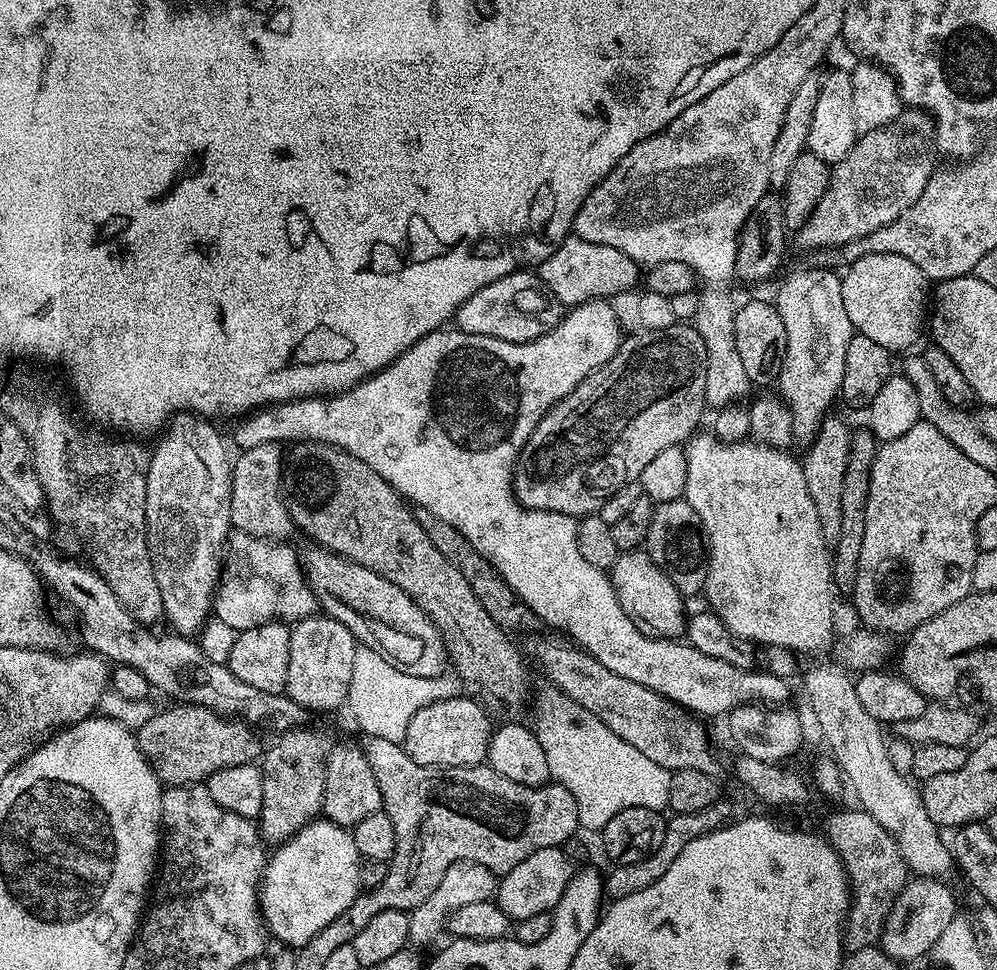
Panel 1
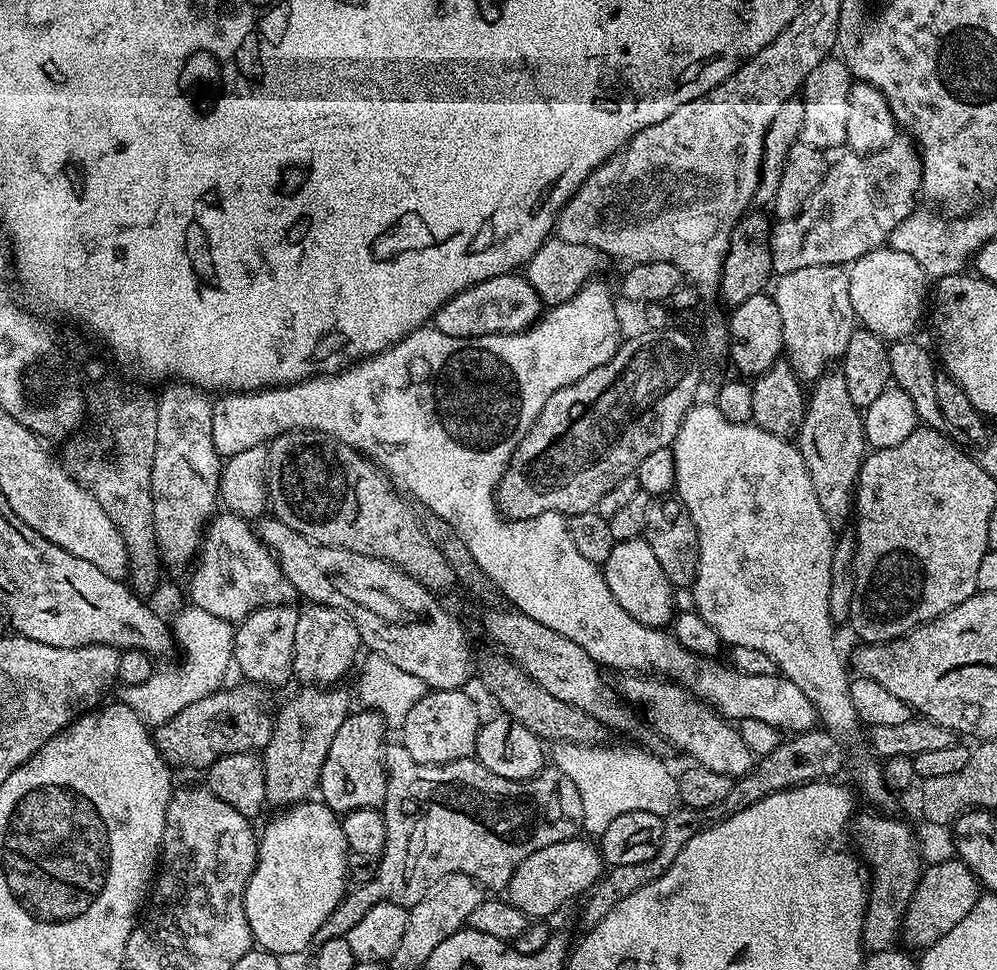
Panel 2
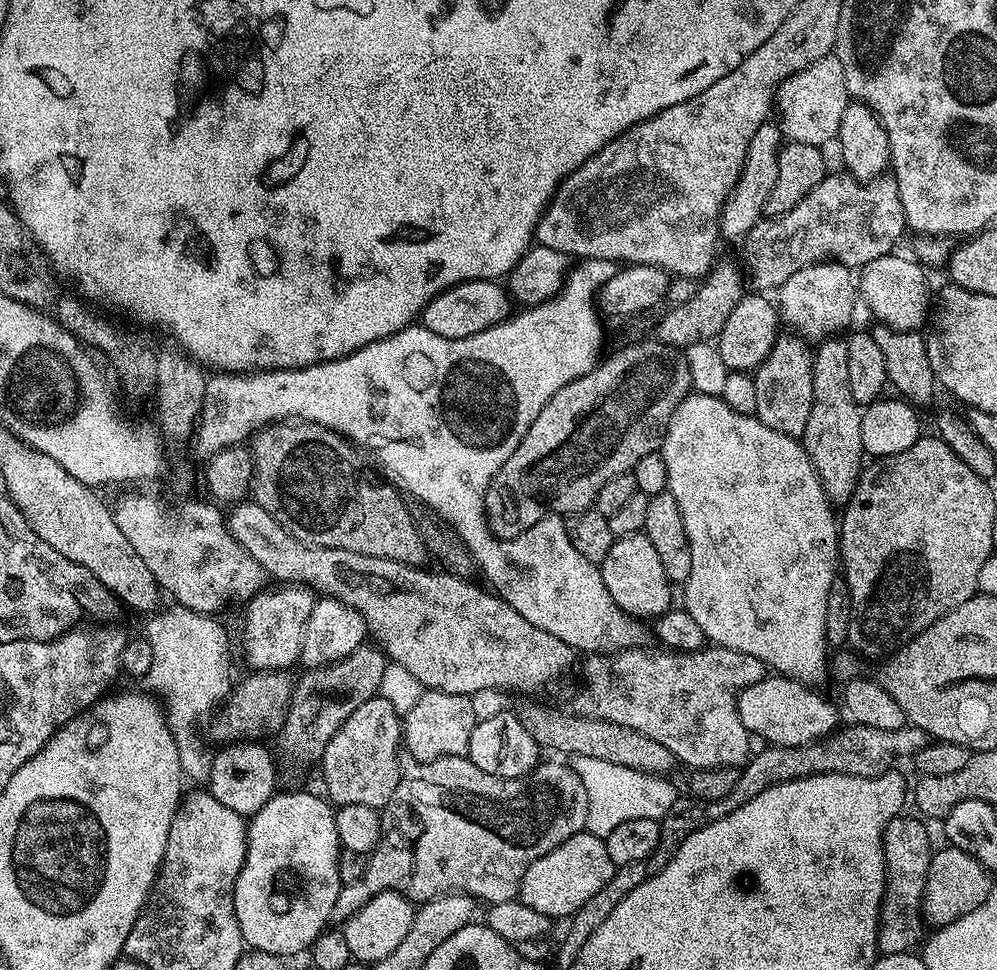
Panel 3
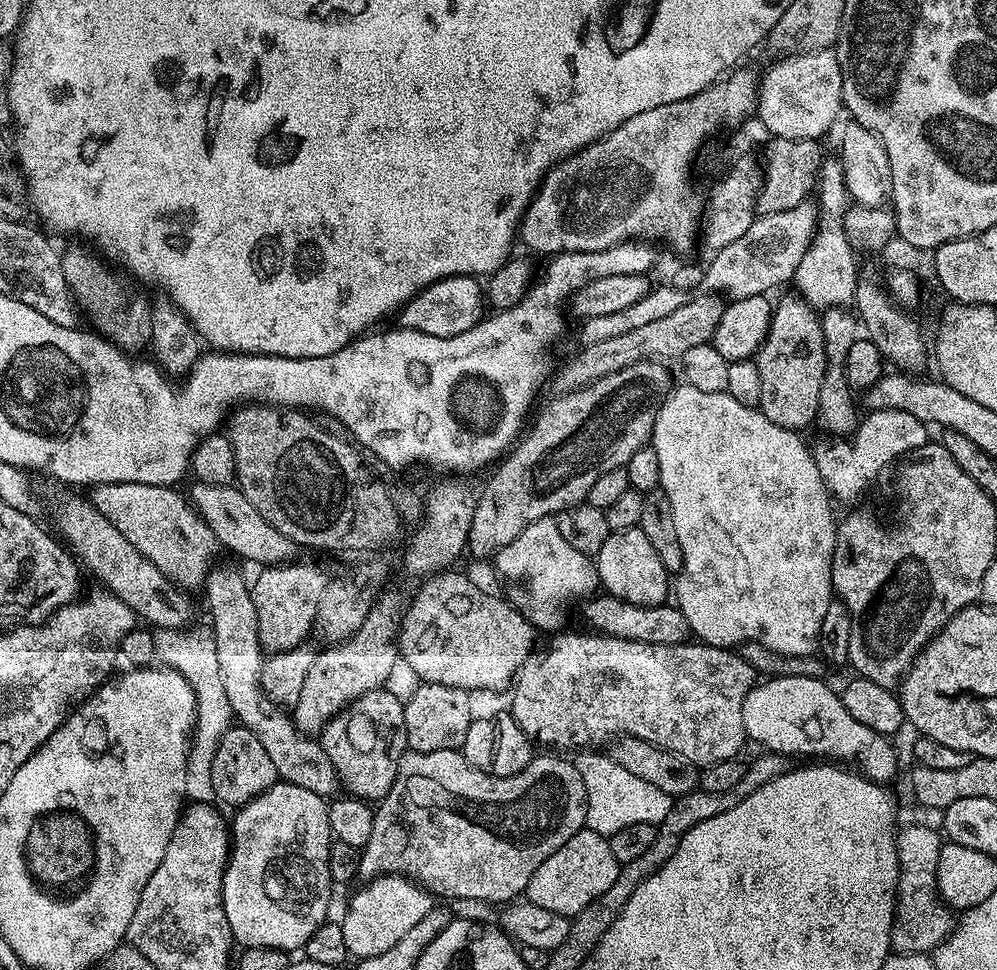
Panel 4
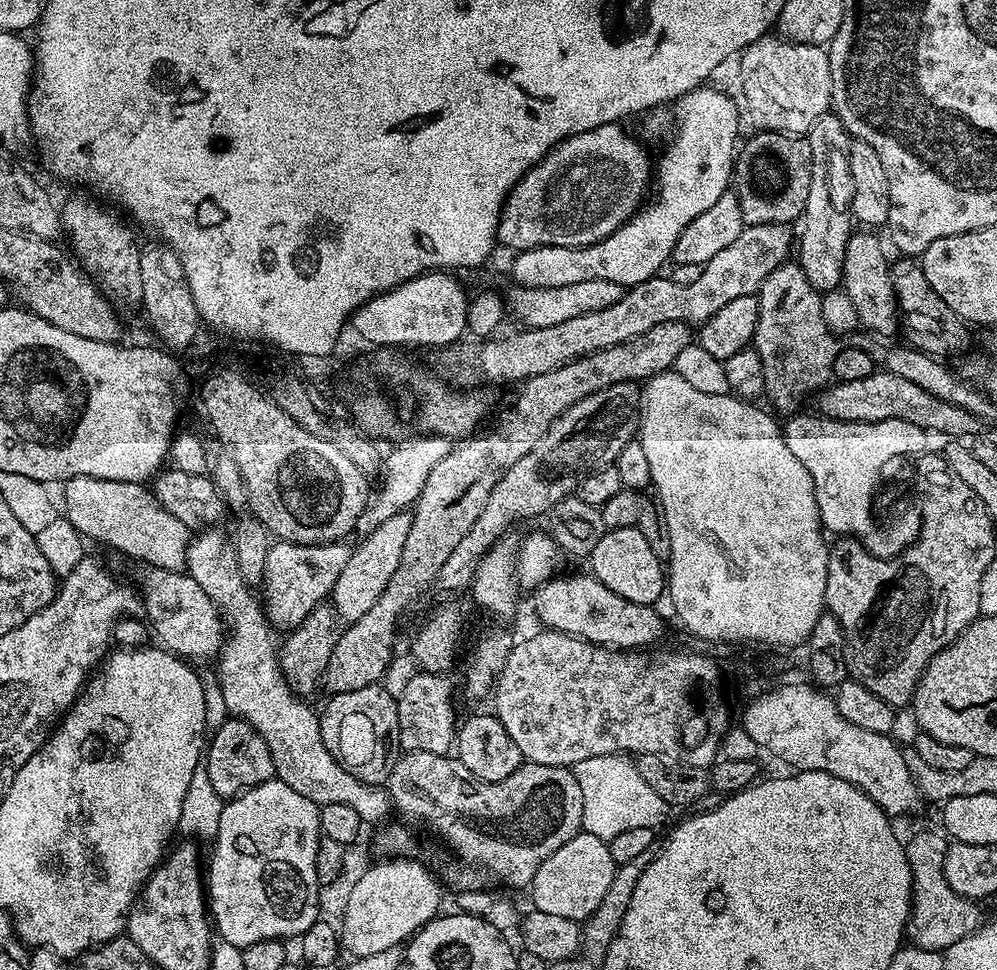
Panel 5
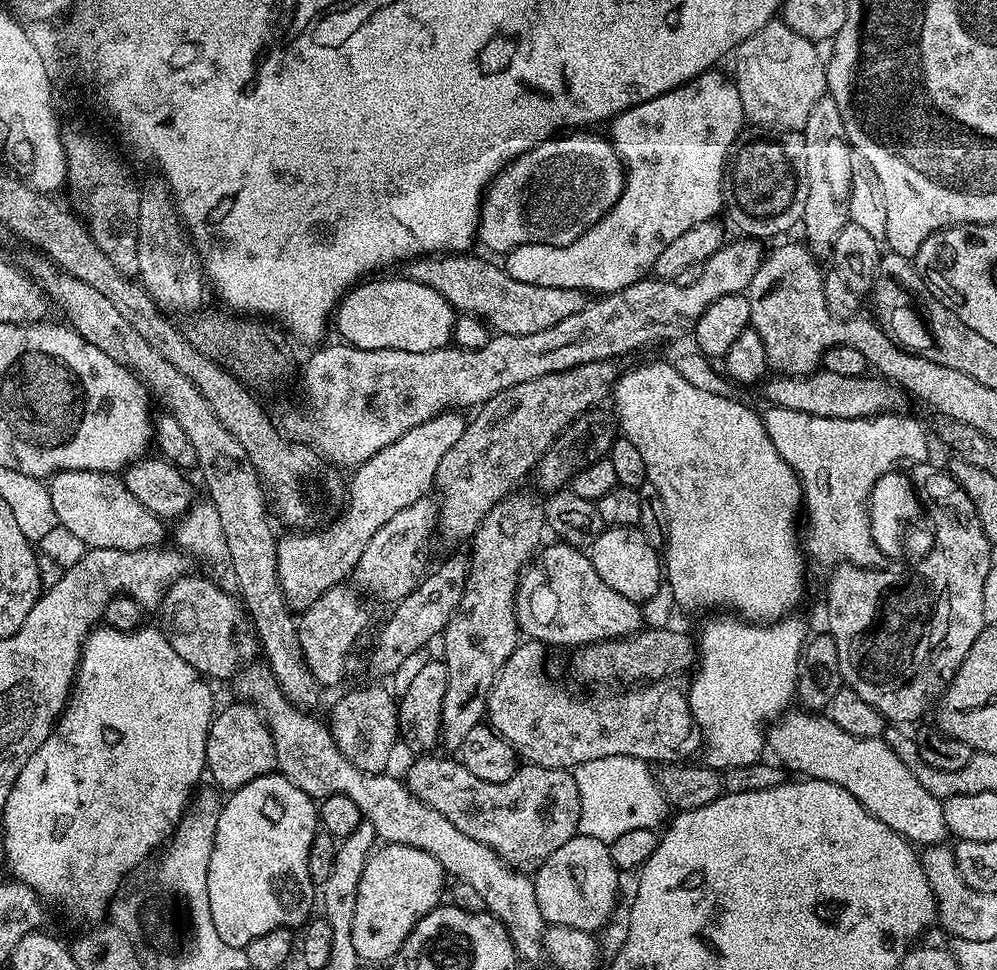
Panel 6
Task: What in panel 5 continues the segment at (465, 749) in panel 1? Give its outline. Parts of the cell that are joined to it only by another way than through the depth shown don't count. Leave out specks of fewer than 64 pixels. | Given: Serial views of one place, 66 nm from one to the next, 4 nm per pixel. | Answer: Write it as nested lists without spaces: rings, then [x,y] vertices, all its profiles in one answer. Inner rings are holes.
[[[417,671],[414,678],[410,678],[406,690],[397,699],[398,726],[400,727],[400,747],[410,752],[429,752],[443,756],[453,751],[458,731],[456,720],[456,700],[452,697],[452,684],[447,675],[438,672]]]

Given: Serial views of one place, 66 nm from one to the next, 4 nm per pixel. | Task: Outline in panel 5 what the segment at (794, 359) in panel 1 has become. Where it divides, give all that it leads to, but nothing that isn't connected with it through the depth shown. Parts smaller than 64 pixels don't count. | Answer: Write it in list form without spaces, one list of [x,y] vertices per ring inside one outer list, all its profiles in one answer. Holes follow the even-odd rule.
[[[825,114],[810,126],[806,133],[810,146],[810,194],[806,194],[804,214],[799,221],[798,263],[806,278],[821,293],[841,287],[844,275],[842,262],[846,252],[846,242],[854,231],[852,199],[854,182],[850,178],[850,162],[845,151],[850,143],[848,131],[835,114]]]

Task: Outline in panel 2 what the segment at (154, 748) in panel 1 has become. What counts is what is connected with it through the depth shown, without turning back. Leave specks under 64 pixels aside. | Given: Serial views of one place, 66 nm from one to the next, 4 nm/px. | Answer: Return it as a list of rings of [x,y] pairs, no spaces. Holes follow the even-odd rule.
[[[240,682],[237,688],[225,687],[211,696],[200,698],[186,706],[174,718],[155,729],[156,749],[169,765],[207,770],[226,754],[263,753],[270,742],[273,713],[264,709],[268,696],[263,687],[251,682]]]

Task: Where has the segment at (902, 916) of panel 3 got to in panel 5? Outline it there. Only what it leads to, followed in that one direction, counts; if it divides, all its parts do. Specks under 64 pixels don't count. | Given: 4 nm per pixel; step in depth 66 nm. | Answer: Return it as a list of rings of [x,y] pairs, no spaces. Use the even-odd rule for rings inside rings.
[[[943,831],[920,832],[912,841],[907,841],[906,851],[912,875],[912,912],[908,915],[906,940],[911,947],[943,953],[945,948],[954,946],[962,938],[980,929],[981,905],[950,890],[946,882],[946,850],[950,843]]]

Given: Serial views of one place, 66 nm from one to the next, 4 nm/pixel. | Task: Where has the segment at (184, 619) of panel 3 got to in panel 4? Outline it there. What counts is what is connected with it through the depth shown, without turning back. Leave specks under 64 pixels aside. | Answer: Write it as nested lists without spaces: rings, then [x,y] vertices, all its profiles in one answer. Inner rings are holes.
[[[172,628],[157,629],[153,633],[156,660],[165,667],[182,674],[195,692],[196,726],[189,743],[186,766],[186,798],[191,803],[209,804],[216,800],[213,784],[213,760],[218,743],[233,727],[235,716],[230,700],[223,688],[222,672],[219,669],[216,640],[211,633],[200,630]]]

